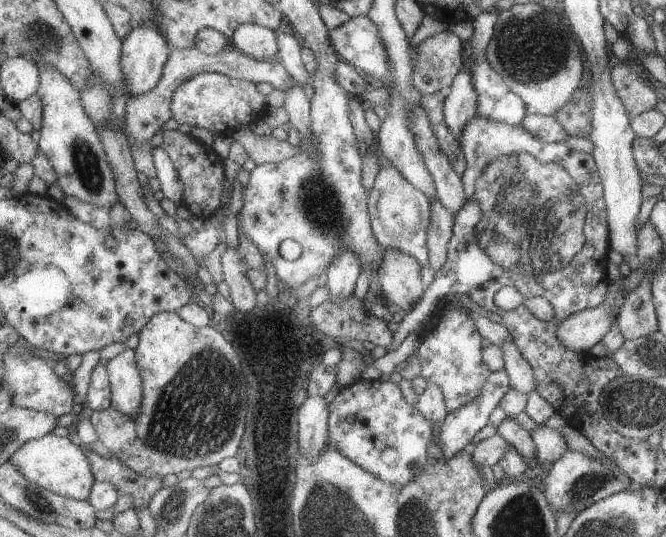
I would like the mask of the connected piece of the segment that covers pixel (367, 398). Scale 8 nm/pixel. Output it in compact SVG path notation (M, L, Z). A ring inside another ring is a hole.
M361 379L357 384L340 390L329 403L329 430L331 446L335 446L357 466L365 468L385 482L405 486L415 478L415 470L421 470L429 464L431 457L429 444L433 438L433 424L421 414L417 404L407 402L401 388L393 382Z

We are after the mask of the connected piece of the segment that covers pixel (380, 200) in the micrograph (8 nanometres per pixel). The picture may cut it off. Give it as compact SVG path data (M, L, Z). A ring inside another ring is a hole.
M393 163L380 168L368 206L375 236L386 249L405 250L407 254L413 254L423 266L429 266L430 250L427 242L431 224L431 199L411 184Z

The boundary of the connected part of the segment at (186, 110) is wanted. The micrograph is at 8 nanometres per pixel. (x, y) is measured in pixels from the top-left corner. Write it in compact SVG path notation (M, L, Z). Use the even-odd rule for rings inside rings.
M201 72L179 85L173 96L172 109L173 119L179 124L198 126L213 133L234 134L239 128L265 117L268 108L267 96L261 94L256 83L219 72Z

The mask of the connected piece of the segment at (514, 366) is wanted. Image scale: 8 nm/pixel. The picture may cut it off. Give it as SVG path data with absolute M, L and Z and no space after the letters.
M503 342L503 346L499 346L501 350L501 358L503 358L503 369L507 373L510 387L518 390L521 394L529 394L536 390L535 378L533 378L533 370L529 363L519 354L517 347L511 342Z

